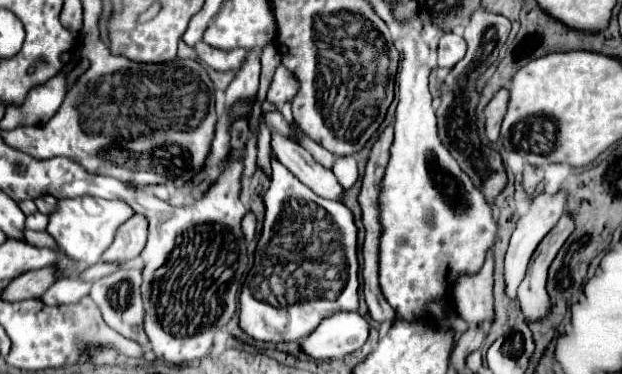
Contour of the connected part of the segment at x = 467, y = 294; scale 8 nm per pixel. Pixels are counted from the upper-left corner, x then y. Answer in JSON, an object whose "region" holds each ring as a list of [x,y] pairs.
{"region":[[[488,254],[488,262],[480,270],[480,274],[472,278],[458,278],[452,290],[456,310],[472,328],[490,326],[494,322],[492,272],[494,272],[494,260],[492,260],[492,254]]]}

